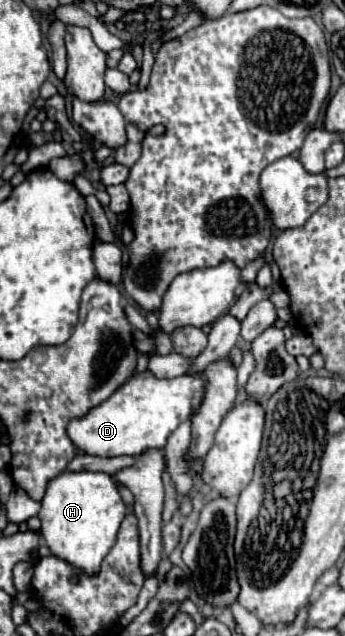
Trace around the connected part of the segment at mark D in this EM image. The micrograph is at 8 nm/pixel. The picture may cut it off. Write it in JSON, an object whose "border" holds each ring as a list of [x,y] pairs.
{"border":[[[150,371],[138,373],[120,391],[114,391],[100,407],[88,411],[80,419],[68,423],[68,437],[80,451],[96,457],[140,455],[152,447],[162,449],[168,435],[190,415],[202,401],[204,381],[202,375],[180,375],[174,379],[156,379]]]}

